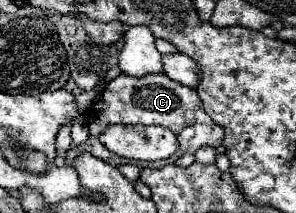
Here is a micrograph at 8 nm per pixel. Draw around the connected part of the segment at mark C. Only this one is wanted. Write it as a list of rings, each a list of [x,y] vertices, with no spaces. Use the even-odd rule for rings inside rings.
[[[119,74],[115,80],[111,80],[105,86],[105,90],[95,100],[93,116],[95,118],[87,118],[89,140],[83,142],[81,146],[73,146],[67,152],[67,158],[71,158],[71,154],[81,154],[81,152],[87,150],[87,152],[91,152],[97,158],[107,160],[111,166],[117,166],[117,164],[134,164],[141,168],[163,168],[167,164],[174,164],[181,154],[185,154],[185,152],[193,154],[193,152],[197,152],[205,144],[219,146],[223,142],[223,136],[225,136],[223,126],[215,124],[209,118],[209,114],[203,110],[199,94],[193,88],[187,88],[187,86],[183,86],[183,84],[167,78],[167,74],[147,74],[143,78]],[[113,124],[133,124],[133,126],[135,124],[139,124],[139,126],[157,124],[157,126],[165,126],[165,128],[169,128],[177,136],[179,150],[167,159],[155,161],[132,160],[118,156],[117,154],[113,154],[113,152],[109,152],[99,142],[101,132],[107,126],[113,126]]]

